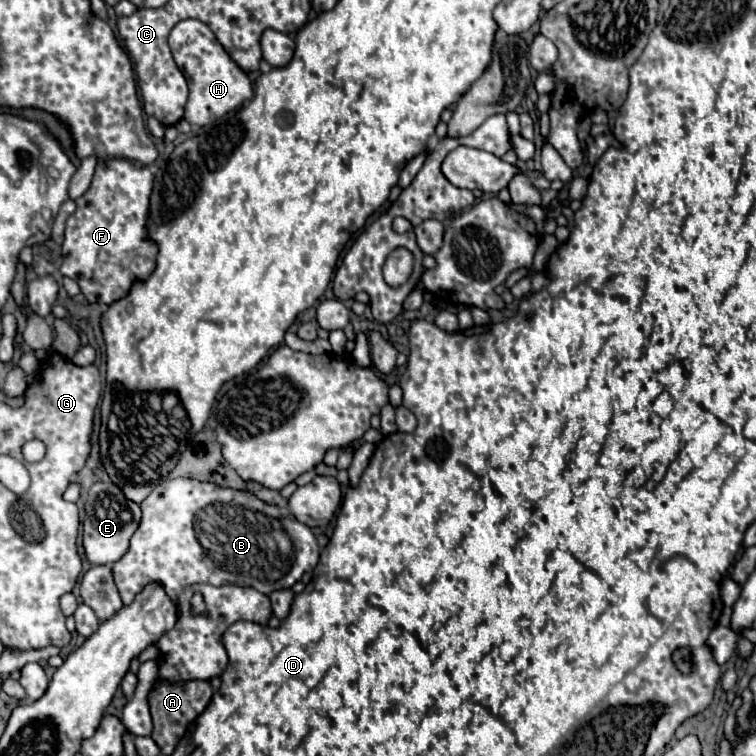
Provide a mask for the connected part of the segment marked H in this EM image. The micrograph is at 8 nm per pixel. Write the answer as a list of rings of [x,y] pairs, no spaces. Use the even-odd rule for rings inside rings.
[[[181,20],[169,34],[169,46],[179,70],[187,76],[189,98],[185,104],[183,118],[191,124],[205,126],[215,118],[241,106],[245,100],[253,98],[253,84],[235,60],[225,52],[215,34],[201,20]]]

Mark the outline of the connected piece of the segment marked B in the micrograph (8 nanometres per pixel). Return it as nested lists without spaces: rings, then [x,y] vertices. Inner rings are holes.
[[[191,478],[165,480],[147,496],[147,500],[143,500],[141,512],[141,524],[131,536],[129,550],[111,566],[115,586],[125,606],[129,606],[135,596],[151,582],[161,584],[173,602],[177,602],[177,596],[187,586],[201,582],[213,586],[251,586],[263,594],[271,594],[273,590],[291,588],[297,580],[301,580],[303,572],[313,570],[319,560],[317,538],[305,524],[301,524],[291,512],[267,504],[247,490],[221,488],[211,482]]]

